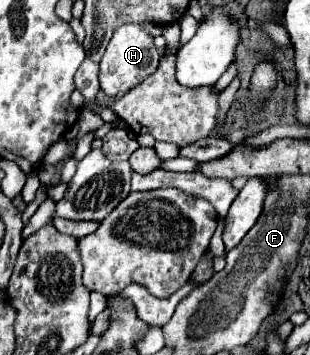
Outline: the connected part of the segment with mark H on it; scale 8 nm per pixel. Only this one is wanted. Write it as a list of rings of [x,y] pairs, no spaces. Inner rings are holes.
[[[128,23],[114,31],[108,49],[100,61],[100,87],[106,95],[122,95],[130,89],[134,89],[138,83],[142,83],[148,75],[152,75],[158,67],[160,53],[154,47],[154,37],[140,25],[140,23]]]

